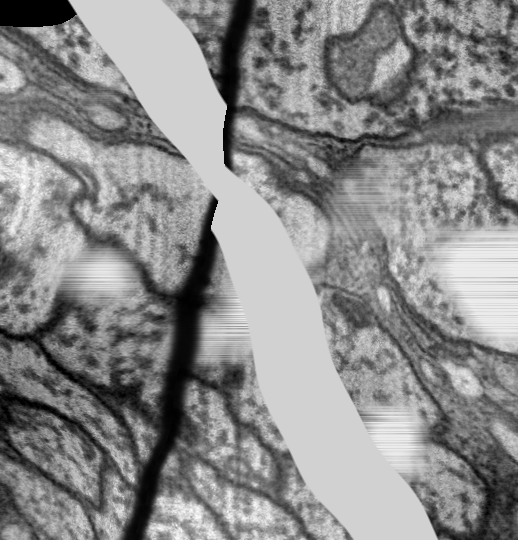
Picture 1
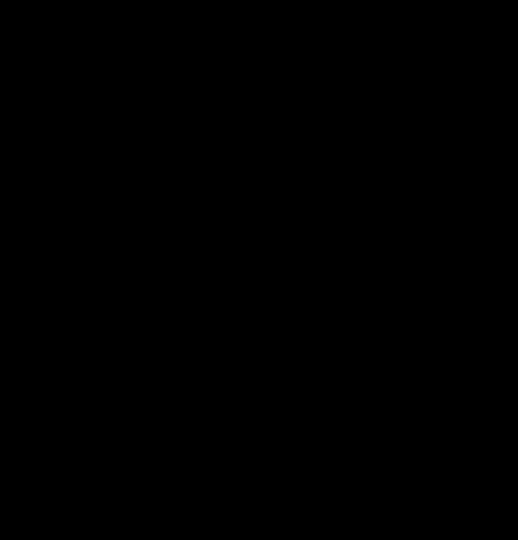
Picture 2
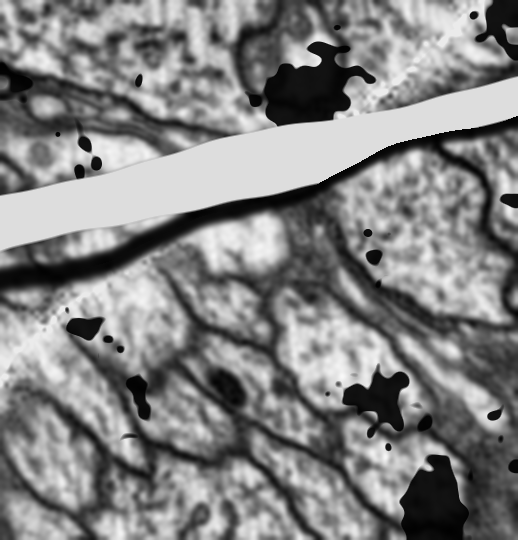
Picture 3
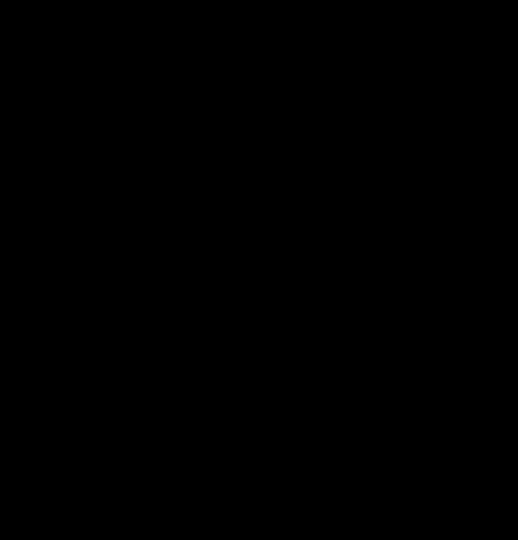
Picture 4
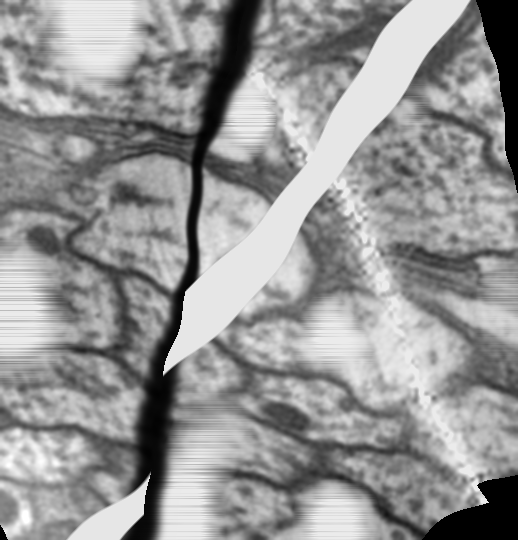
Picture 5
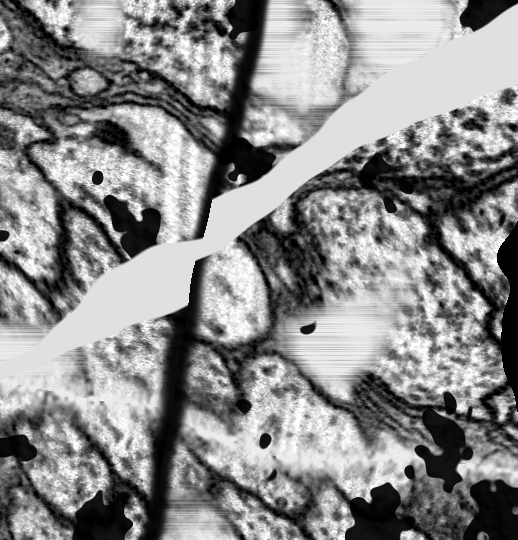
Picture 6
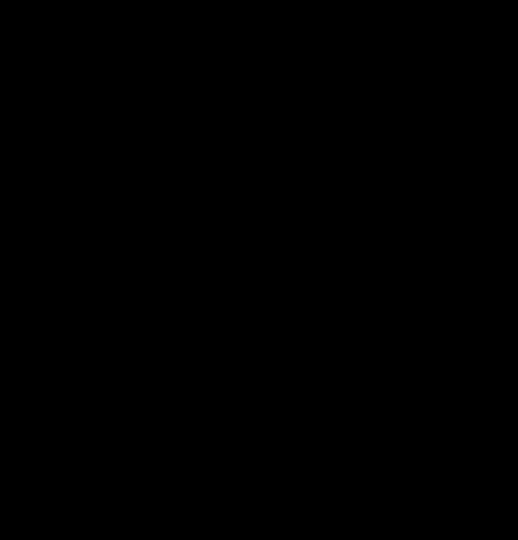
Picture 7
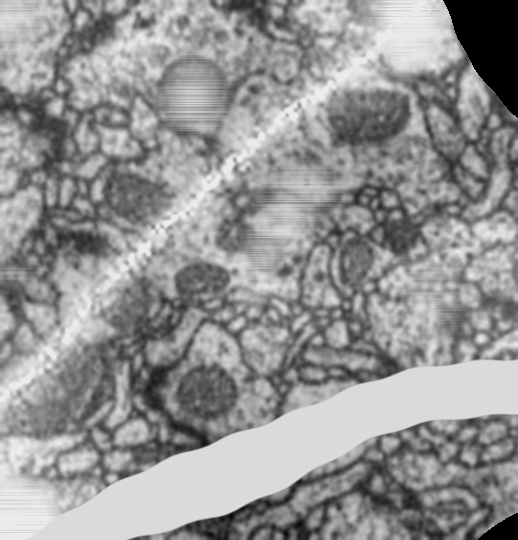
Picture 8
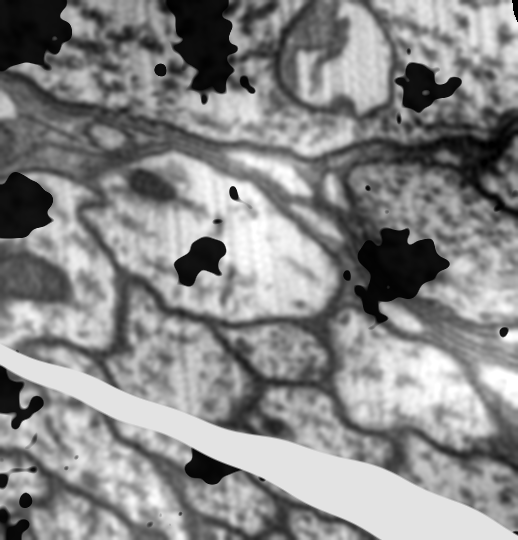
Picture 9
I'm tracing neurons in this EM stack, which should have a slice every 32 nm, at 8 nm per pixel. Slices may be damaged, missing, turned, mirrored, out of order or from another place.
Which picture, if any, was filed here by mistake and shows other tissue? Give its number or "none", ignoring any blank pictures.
8

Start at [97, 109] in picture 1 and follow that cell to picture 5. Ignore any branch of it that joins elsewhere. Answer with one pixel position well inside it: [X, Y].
[76, 149]

